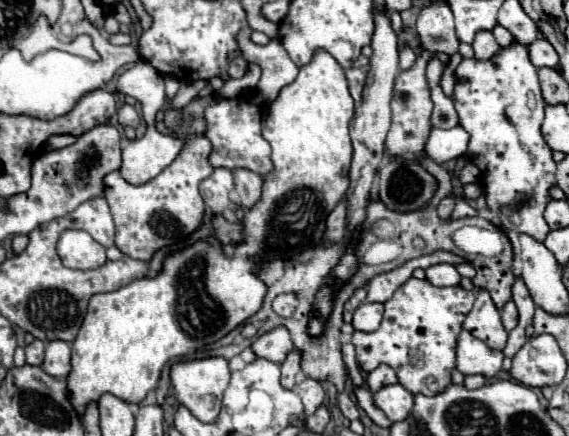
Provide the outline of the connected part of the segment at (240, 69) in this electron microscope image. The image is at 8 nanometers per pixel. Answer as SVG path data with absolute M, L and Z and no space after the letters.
M234 56L230 60L230 66L228 66L230 78L242 78L242 74L246 72L246 66L248 66L248 62L242 56Z

